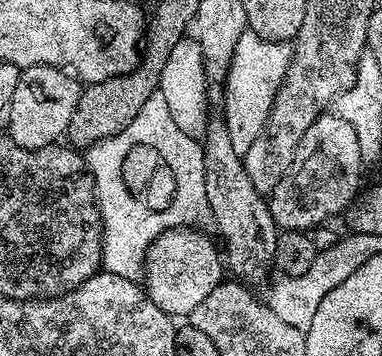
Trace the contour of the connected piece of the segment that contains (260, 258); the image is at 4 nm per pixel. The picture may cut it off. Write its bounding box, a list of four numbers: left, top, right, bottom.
[204,120,280,279]

